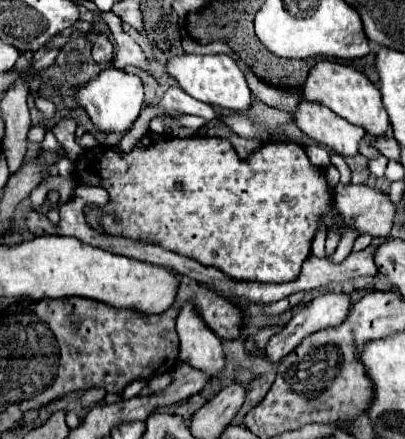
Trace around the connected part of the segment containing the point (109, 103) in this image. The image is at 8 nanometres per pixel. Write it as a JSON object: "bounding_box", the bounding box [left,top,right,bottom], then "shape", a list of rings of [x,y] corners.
{"bounding_box":[76,68,144,134],"shape":[[[108,68],[100,72],[94,80],[82,84],[76,92],[76,102],[84,106],[94,128],[102,134],[124,134],[130,130],[144,106],[142,82],[136,74],[128,74],[118,68]]]}

